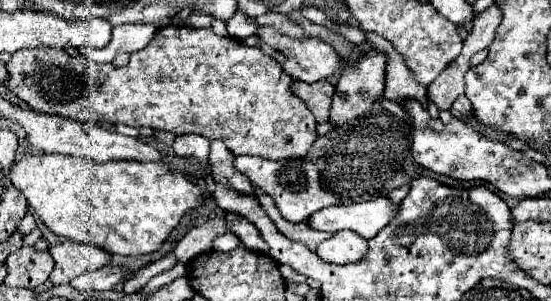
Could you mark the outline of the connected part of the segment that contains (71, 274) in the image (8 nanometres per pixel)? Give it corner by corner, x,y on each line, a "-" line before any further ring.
63,240
61,244
49,248
49,254
55,260
55,270
49,276
53,284
69,284
83,272
99,270
109,264
109,254
105,250
69,240

